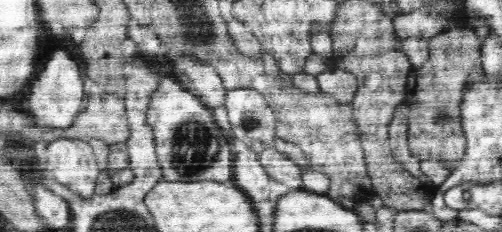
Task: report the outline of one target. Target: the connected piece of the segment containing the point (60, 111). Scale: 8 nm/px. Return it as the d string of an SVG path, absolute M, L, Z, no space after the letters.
M56 49L50 61L44 65L44 71L38 75L38 79L32 85L29 114L34 115L39 124L48 128L71 127L74 119L84 109L82 107L82 101L84 101L83 75L84 72L80 69L80 65L66 51Z

